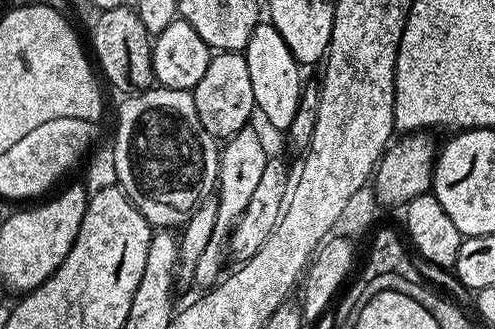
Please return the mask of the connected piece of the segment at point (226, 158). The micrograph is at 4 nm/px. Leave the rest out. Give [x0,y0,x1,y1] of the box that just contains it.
[194,127,269,291]

